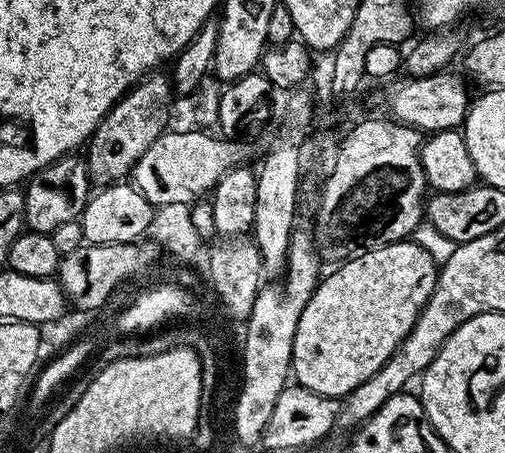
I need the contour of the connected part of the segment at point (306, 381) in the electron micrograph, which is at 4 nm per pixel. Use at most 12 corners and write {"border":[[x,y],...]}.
{"border":[[361,250],[298,317],[291,378],[327,399],[370,381],[430,301],[438,259]]}

